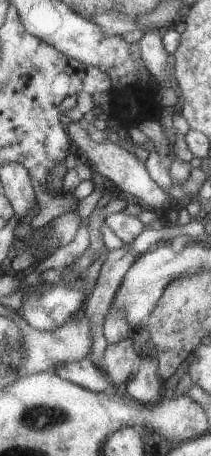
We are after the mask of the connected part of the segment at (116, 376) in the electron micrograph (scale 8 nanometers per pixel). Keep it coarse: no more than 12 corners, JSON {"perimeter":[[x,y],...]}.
{"perimeter":[[131,338],[108,344],[102,368],[124,386],[138,352]]}

